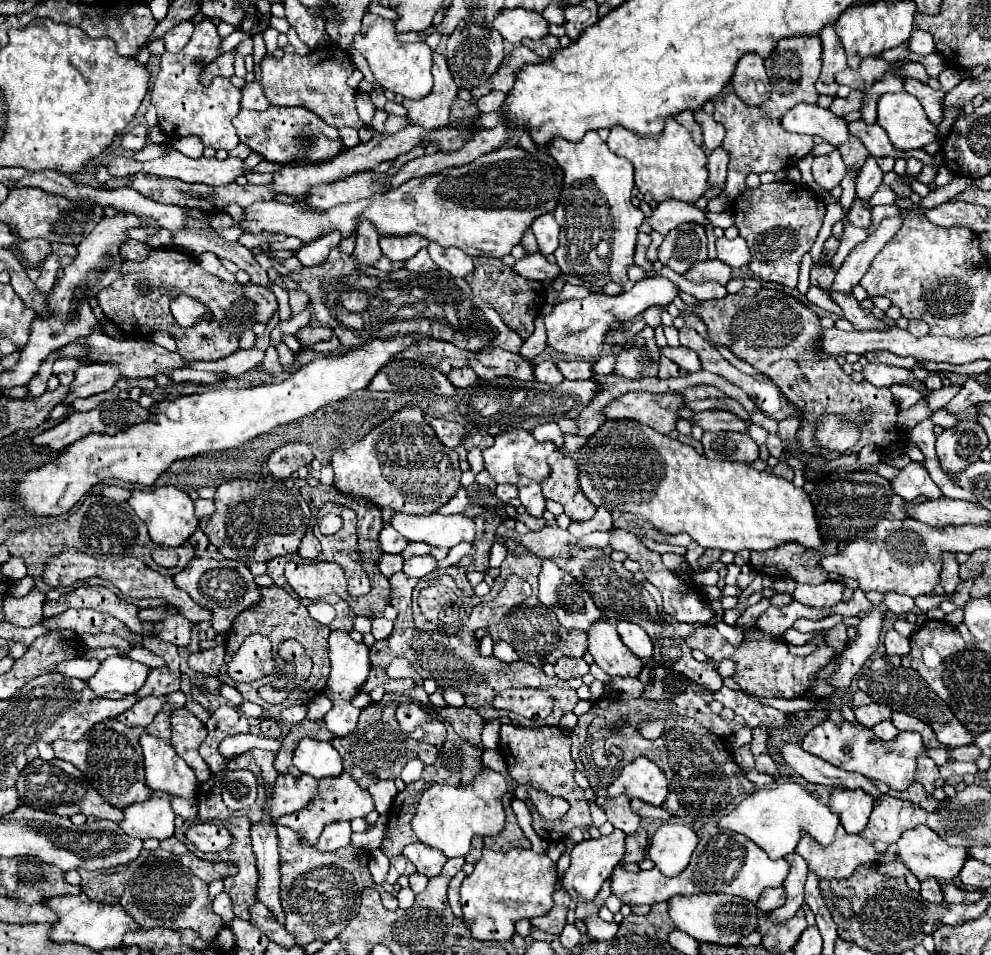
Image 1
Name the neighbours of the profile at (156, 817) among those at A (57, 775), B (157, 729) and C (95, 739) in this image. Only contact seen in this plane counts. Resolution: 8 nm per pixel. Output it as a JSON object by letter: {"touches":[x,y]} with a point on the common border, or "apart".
{"A":{"touches":[123,816]},"B":"apart","C":{"touches":[137,802]}}

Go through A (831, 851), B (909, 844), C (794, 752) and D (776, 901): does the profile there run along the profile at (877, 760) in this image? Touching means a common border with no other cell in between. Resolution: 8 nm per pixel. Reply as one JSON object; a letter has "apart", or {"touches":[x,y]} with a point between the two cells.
{"A":"apart","B":"apart","C":{"touches":[835,765]},"D":"apart"}

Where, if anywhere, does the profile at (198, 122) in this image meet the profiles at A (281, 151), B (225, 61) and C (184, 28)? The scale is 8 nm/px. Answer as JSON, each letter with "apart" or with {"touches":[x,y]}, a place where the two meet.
{"A":{"touches":[234,127]},"B":{"touches":[213,76]},"C":{"touches":[185,44]}}

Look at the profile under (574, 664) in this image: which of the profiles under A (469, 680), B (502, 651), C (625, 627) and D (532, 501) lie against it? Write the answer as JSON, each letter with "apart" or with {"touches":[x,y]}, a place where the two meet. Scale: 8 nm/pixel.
{"A":{"touches":[560,678]},"B":"apart","C":"apart","D":"apart"}

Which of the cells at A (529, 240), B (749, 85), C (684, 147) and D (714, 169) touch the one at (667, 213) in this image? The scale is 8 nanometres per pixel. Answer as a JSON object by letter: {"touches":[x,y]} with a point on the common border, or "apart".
{"A":"apart","B":"apart","C":{"touches":[676,199]},"D":"apart"}

